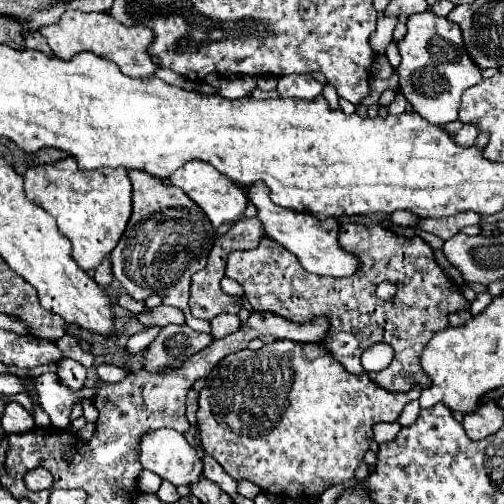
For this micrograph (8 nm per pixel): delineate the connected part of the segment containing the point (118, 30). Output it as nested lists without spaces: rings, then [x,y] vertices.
[[[68,10],[62,14],[62,18],[56,24],[42,26],[40,34],[48,40],[48,46],[52,48],[52,52],[62,60],[72,58],[78,52],[94,52],[96,56],[102,56],[102,58],[118,64],[120,72],[130,78],[154,76],[154,70],[158,68],[158,66],[154,66],[154,62],[150,60],[150,56],[146,52],[146,48],[152,40],[152,32],[146,30],[146,26],[130,26],[130,28],[122,26],[104,12],[84,14],[78,10]]]

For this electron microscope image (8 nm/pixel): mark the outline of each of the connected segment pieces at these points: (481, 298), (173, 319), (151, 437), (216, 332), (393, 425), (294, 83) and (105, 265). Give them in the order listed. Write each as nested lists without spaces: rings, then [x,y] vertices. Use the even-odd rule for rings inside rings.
[[[480,292],[480,294],[476,296],[476,300],[472,302],[472,306],[470,306],[470,312],[472,312],[472,314],[478,314],[478,312],[484,310],[490,302],[492,302],[492,296],[490,296],[488,292]]]
[[[158,306],[152,310],[144,310],[140,314],[136,314],[138,322],[142,322],[144,326],[168,326],[168,324],[184,324],[184,316],[182,312],[178,312],[178,308],[170,308],[170,306]]]
[[[170,428],[154,430],[140,438],[140,464],[174,486],[192,484],[202,476],[202,462],[196,450],[180,432]]]
[[[222,314],[222,316],[216,316],[210,326],[212,326],[212,332],[210,332],[212,338],[218,340],[218,338],[224,338],[224,336],[236,332],[240,328],[240,320],[238,320],[238,316]]]
[[[380,422],[380,424],[376,424],[376,426],[374,426],[374,440],[376,440],[378,444],[390,442],[390,440],[394,440],[394,438],[398,436],[400,428],[402,428],[402,426],[400,426],[398,422],[390,422],[390,424]]]
[[[280,76],[276,90],[282,98],[314,100],[322,94],[324,86],[316,82],[312,76]]]
[[[106,258],[94,272],[94,282],[102,288],[108,288],[110,282],[112,282],[112,272],[110,272],[110,260]]]

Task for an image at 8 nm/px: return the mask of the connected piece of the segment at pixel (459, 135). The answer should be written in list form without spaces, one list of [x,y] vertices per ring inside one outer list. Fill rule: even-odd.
[[[464,124],[462,130],[454,134],[454,142],[456,142],[458,146],[468,148],[468,146],[474,142],[476,136],[478,136],[478,130],[476,130],[476,128],[470,128],[470,124]]]

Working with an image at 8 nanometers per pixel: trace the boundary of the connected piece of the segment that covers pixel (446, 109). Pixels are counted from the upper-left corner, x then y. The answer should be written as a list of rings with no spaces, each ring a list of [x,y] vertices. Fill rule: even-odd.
[[[426,10],[422,16],[408,18],[408,34],[398,42],[398,50],[402,56],[398,66],[400,88],[412,104],[412,110],[430,124],[440,126],[454,122],[458,118],[458,100],[462,98],[462,92],[482,82],[480,68],[466,56],[460,28],[450,24],[448,18],[434,16]]]

